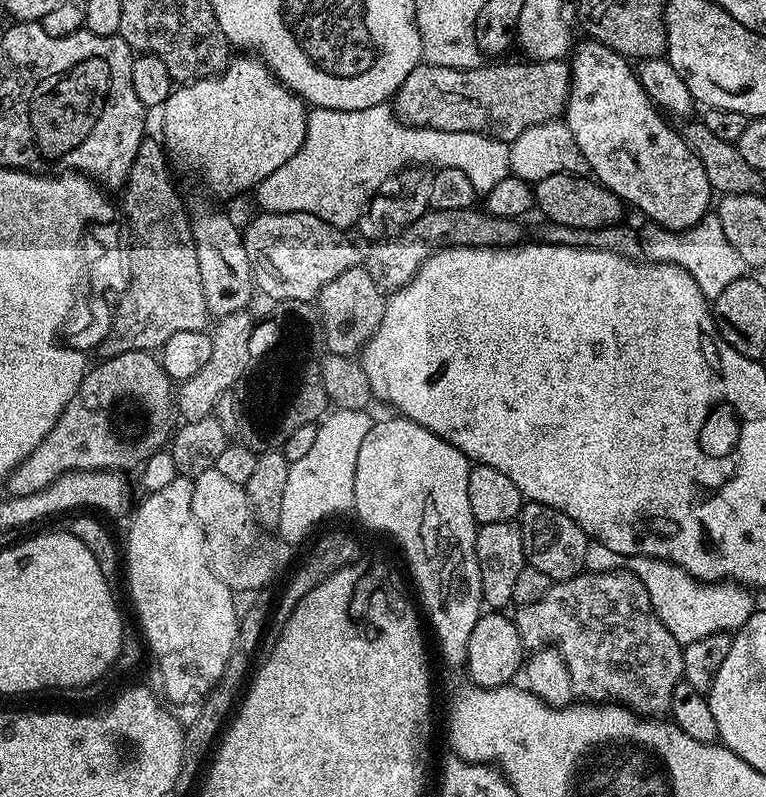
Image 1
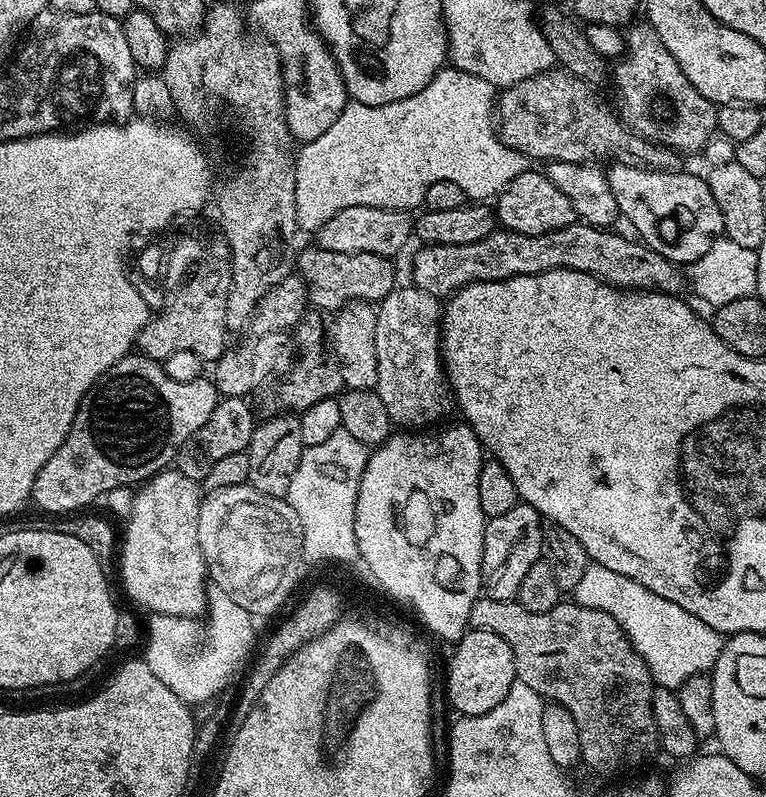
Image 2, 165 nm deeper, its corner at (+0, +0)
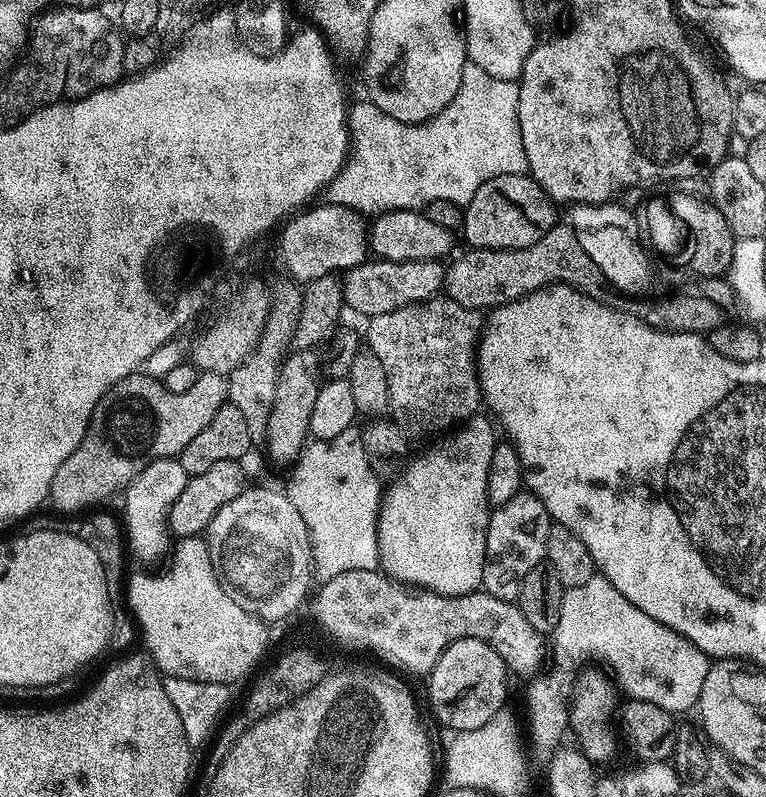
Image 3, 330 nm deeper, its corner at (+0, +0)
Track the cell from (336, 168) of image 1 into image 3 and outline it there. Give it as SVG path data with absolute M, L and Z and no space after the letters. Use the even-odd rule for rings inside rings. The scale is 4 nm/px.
M471 63L464 65L462 70L462 82L458 86L458 94L441 110L437 116L429 120L423 120L421 124L407 124L398 122L398 118L390 118L378 106L371 102L356 104L347 109L346 119L348 122L348 137L350 141L350 151L347 153L344 164L340 167L340 172L331 180L326 189L326 200L329 204L346 206L354 211L363 214L368 218L375 218L382 212L397 212L398 210L423 210L430 202L438 198L446 198L446 202L454 202L461 206L468 204L474 194L478 194L478 186L482 186L490 178L501 176L502 174L524 174L528 172L526 162L526 150L522 150L522 134L518 130L518 90L519 83L515 80L503 80L494 78L494 74L486 74L481 67Z

